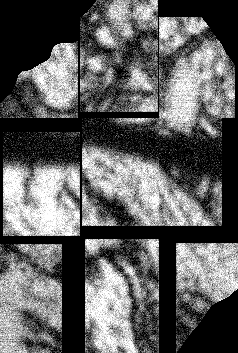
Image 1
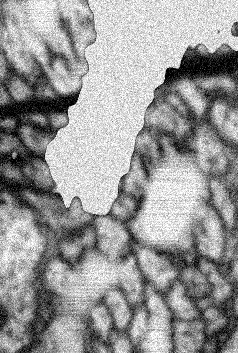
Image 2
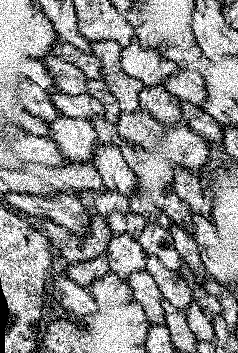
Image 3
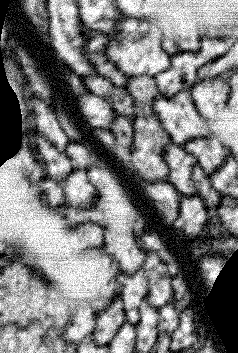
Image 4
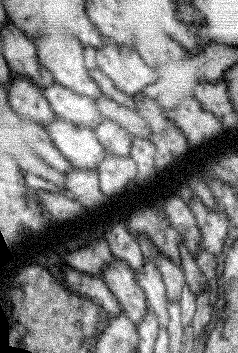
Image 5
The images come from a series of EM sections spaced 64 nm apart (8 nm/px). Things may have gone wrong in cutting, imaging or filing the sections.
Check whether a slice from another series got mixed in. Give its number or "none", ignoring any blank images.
1

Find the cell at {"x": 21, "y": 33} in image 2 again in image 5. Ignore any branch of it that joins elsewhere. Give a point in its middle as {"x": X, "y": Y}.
{"x": 81, "y": 110}

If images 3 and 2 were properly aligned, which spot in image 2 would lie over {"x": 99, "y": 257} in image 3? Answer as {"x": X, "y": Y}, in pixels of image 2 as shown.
{"x": 93, "y": 238}

